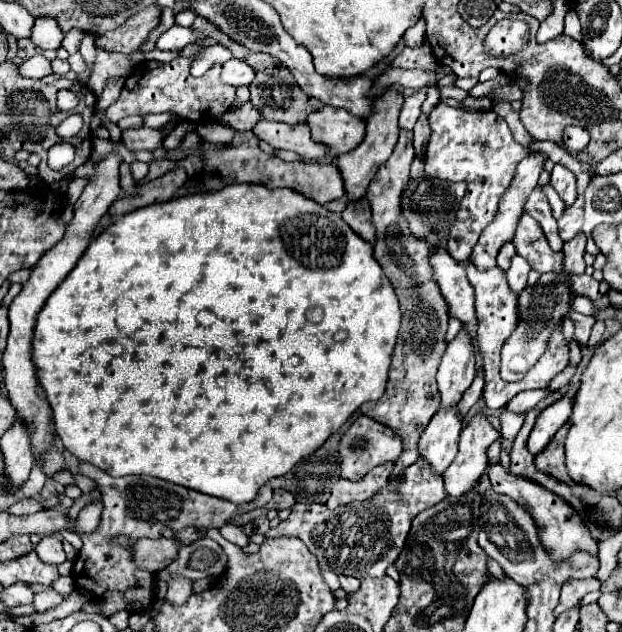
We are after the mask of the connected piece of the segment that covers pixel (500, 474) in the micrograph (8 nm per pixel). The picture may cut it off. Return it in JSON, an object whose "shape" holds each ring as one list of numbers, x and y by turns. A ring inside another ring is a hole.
{"shape":[[494,463,490,465,488,469,488,477,492,481,492,487,496,493,500,495,506,495,510,497,512,501,516,501,522,509,526,509,536,527,538,527,538,535,540,535,540,541,548,553,548,557,554,561,554,563,566,563,570,561,570,557,576,553,576,551,586,551,588,555,594,555,598,553,598,543,596,539,590,535,590,529,586,527,586,523,582,523,578,511,568,505,562,497,554,495,552,491,548,489,542,489,540,485,532,483,530,479,522,477,522,475,512,475,510,471,506,471,500,463]]}

